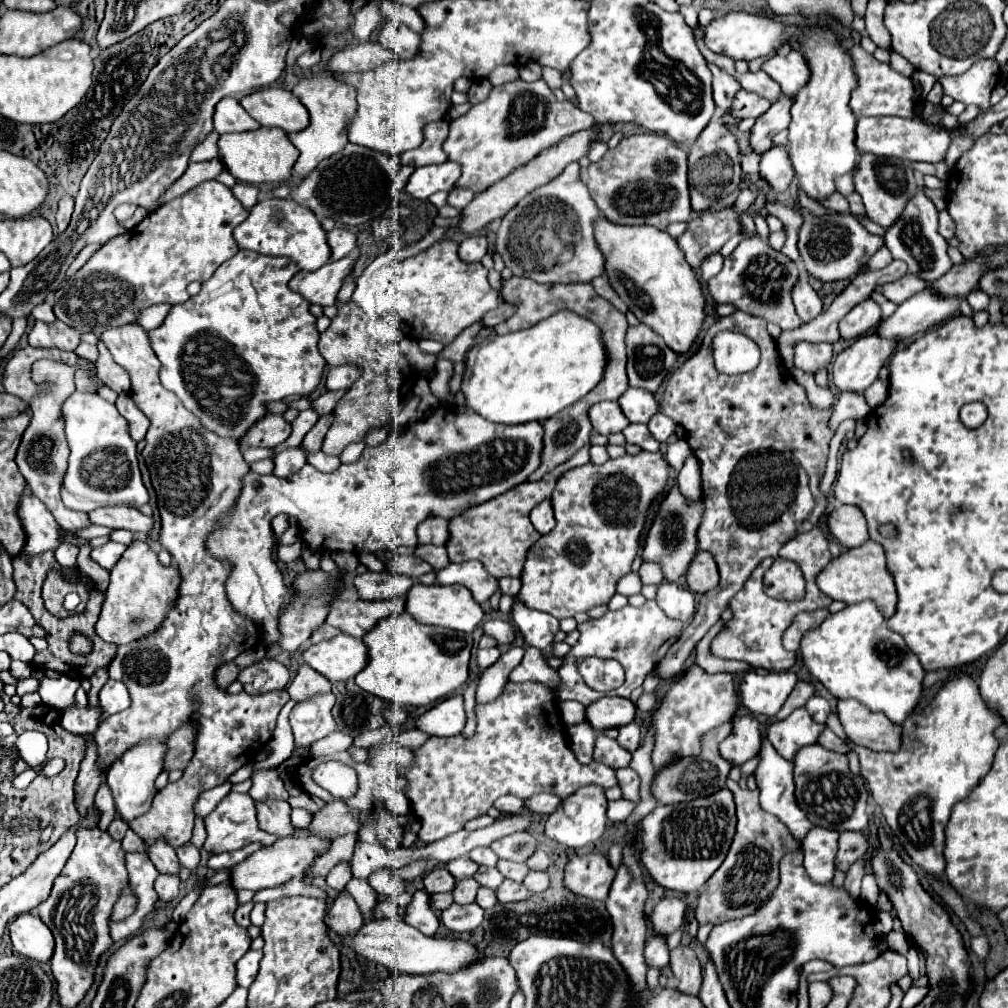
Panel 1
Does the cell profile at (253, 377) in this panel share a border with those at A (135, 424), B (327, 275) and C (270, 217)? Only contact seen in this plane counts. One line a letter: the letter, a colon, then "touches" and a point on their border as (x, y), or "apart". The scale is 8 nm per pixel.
A: apart
B: touches (295, 291)
C: touches (272, 256)

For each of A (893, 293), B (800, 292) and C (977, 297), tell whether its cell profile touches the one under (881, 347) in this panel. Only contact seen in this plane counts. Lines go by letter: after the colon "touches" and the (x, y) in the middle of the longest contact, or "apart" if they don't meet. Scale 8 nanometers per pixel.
A: apart
B: apart
C: apart

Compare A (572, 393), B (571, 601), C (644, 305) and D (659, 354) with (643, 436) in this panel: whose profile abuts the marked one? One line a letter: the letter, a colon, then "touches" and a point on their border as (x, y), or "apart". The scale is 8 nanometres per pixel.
A: apart
B: touches (651, 451)
C: apart
D: apart

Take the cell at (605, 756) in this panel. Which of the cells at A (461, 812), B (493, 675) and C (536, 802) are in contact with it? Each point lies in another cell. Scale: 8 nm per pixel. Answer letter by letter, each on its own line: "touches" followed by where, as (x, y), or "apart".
A: touches (605, 764)
B: apart
C: apart

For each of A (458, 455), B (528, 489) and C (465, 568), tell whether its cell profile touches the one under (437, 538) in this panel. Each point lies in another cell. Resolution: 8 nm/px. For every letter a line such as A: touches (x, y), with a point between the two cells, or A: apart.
A: touches (424, 520)
B: touches (448, 533)
C: apart

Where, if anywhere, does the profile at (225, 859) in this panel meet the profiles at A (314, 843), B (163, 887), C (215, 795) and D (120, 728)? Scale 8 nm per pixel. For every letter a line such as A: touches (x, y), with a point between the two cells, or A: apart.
A: touches (245, 858)
B: apart
C: apart
D: apart

